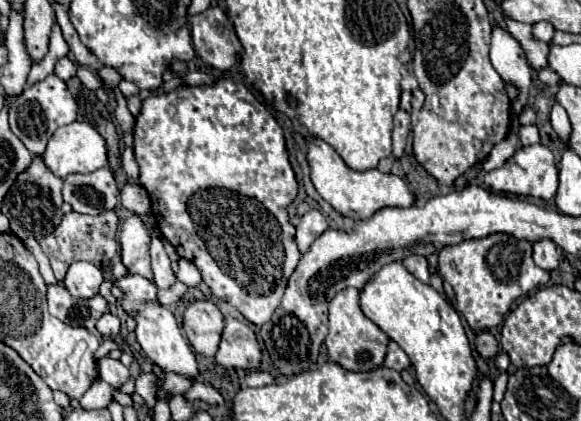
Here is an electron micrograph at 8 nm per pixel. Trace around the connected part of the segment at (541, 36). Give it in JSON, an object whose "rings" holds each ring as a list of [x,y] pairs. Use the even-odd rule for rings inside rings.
{"rings":[[[536,22],[532,24],[532,38],[540,42],[550,42],[554,36],[554,26],[550,22]]]}

